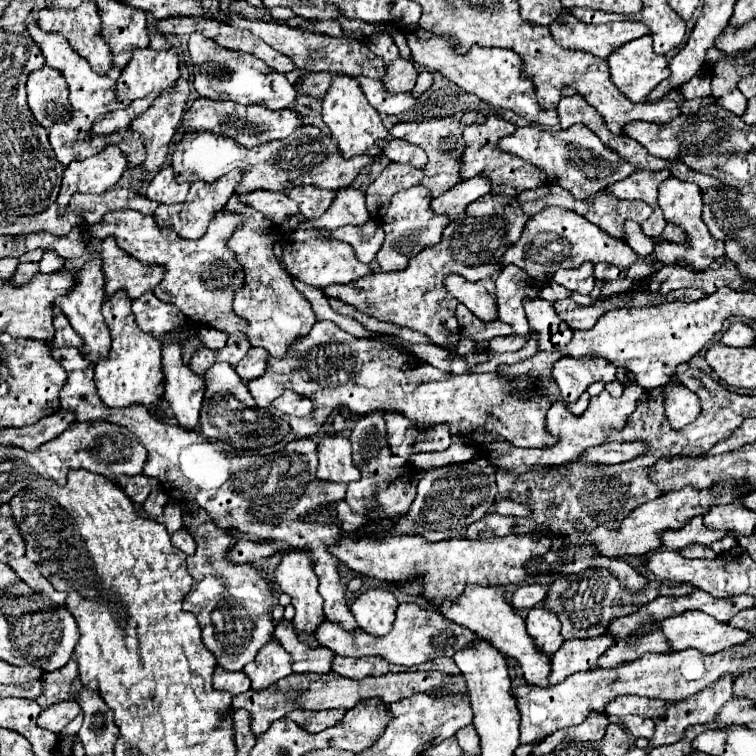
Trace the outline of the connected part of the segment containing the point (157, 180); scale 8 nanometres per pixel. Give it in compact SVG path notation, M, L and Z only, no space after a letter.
M168 166L168 168L162 168L162 170L154 176L154 180L148 184L146 198L158 200L158 202L162 202L162 204L184 202L184 198L186 198L186 194L188 194L188 188L190 188L188 182L184 182L184 184L178 184L178 182L176 182L174 170L172 170L172 166Z

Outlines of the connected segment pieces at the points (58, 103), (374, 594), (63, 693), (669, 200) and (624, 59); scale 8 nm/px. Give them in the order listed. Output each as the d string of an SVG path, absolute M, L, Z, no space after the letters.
M48 66L28 76L28 106L42 128L52 128L70 118L72 106L68 102L68 84L64 76Z
M370 588L362 592L352 604L352 614L360 628L372 636L384 636L392 630L392 620L398 608L398 600L386 588Z
M70 660L64 668L46 674L42 678L44 692L36 698L36 702L42 708L48 708L48 706L52 706L56 702L68 700L70 698L70 692L72 692L72 684L74 684L76 674L78 674L78 666L74 664L74 660Z
M670 176L668 180L664 180L660 184L658 190L658 204L664 212L666 222L672 222L674 226L682 228L686 234L686 244L672 244L666 240L660 240L654 246L654 252L648 256L638 256L638 260L632 264L632 268L628 268L628 278L632 280L632 284L640 284L642 280L648 280L654 274L654 262L660 264L674 264L674 266L682 266L682 268L690 268L690 270L704 270L712 264L712 260L724 256L724 242L714 240L706 230L706 224L702 219L702 192L696 184L690 182L682 182L676 180L674 176Z
M648 34L614 48L614 52L608 56L608 66L610 66L610 78L616 84L616 88L632 102L644 102L650 90L654 90L664 78L670 76L666 58L652 50L652 38Z

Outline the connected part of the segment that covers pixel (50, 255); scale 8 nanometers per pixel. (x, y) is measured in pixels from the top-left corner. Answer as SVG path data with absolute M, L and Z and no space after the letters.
M46 250L46 260L40 260L40 272L60 272L64 268L66 258L60 258L54 250Z

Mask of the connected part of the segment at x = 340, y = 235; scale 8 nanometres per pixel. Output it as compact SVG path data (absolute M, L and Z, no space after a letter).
M368 220L362 226L344 226L336 230L324 230L320 232L326 240L342 240L354 248L354 254L360 262L370 264L376 258L376 252L380 250L384 242L384 230L376 220Z

